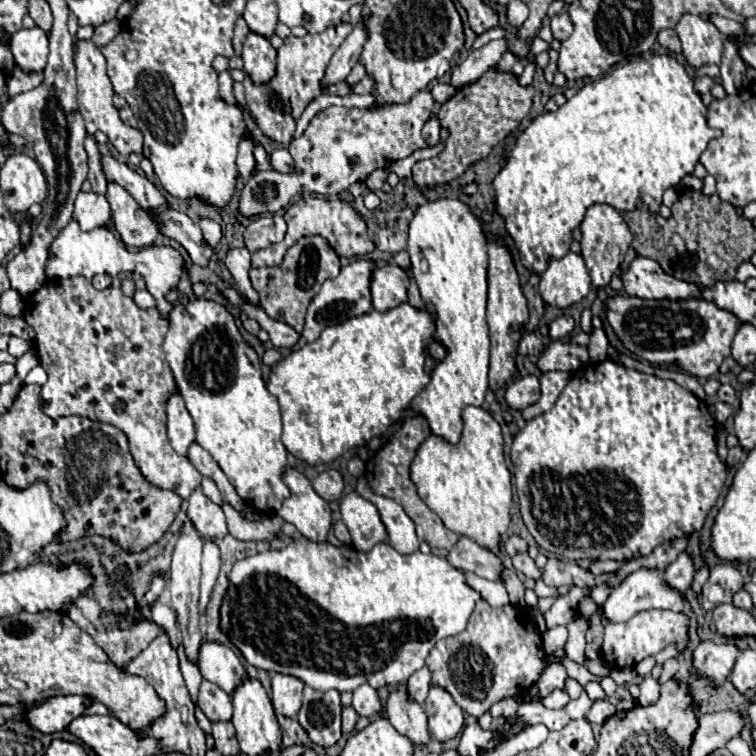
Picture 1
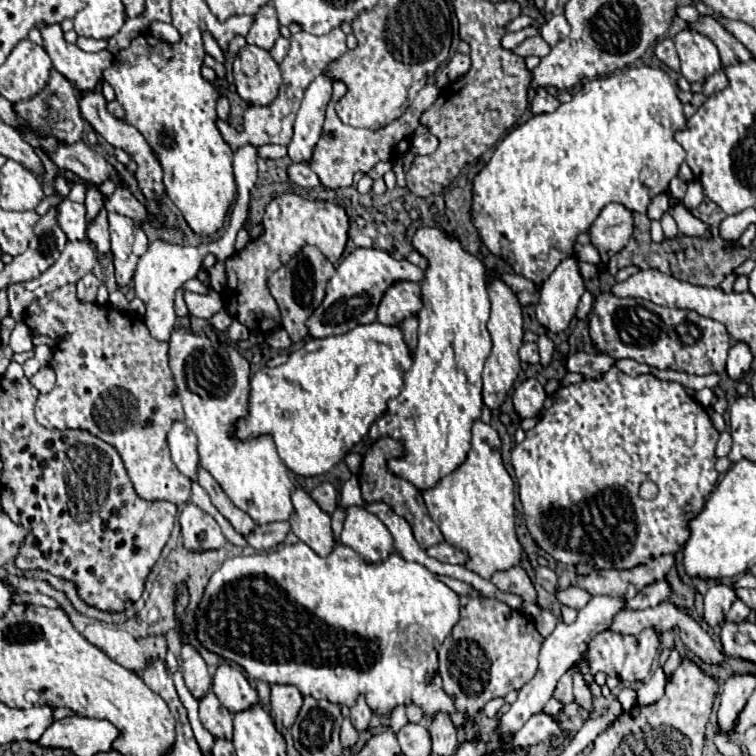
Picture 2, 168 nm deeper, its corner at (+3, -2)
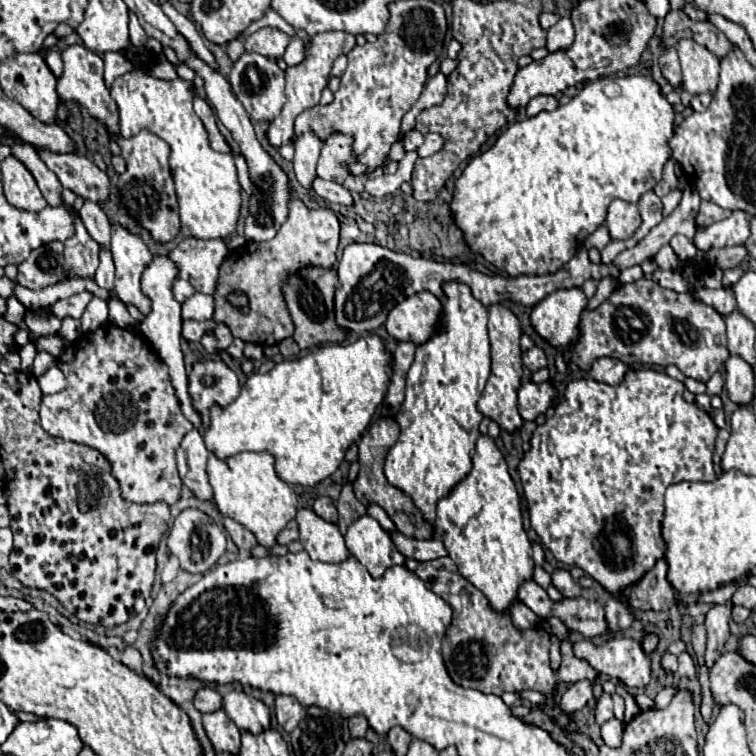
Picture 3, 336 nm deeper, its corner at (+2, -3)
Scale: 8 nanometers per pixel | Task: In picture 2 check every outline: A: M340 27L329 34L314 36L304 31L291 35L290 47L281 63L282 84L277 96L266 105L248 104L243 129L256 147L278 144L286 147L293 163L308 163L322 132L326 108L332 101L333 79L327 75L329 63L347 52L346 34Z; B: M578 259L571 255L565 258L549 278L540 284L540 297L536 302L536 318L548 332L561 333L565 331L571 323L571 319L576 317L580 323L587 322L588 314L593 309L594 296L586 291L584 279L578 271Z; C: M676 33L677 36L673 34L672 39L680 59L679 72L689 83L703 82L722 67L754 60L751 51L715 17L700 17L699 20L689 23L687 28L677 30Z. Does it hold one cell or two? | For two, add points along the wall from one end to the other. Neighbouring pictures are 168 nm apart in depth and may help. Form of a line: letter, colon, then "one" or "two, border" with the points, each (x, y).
A: two, border (325, 71), (304, 91), (294, 117), (293, 133), (286, 147)
B: two, border (586, 291), (579, 298), (575, 310), (576, 316)
C: two, border (687, 27), (692, 27), (707, 36), (716, 47), (722, 66)

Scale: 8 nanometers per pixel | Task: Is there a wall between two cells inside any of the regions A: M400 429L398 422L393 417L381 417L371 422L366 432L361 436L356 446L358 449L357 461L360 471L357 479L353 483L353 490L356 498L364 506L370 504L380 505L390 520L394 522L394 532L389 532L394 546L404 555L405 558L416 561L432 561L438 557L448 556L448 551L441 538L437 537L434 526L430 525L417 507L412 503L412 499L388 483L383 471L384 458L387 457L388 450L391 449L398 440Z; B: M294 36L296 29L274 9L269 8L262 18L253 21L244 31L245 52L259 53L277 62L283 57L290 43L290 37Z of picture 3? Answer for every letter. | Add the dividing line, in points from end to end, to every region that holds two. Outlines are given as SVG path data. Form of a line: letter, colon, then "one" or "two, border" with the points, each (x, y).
A: two, border (395, 530), (418, 539), (436, 537)
B: two, border (244, 36), (264, 26), (270, 26), (281, 30), (289, 37)

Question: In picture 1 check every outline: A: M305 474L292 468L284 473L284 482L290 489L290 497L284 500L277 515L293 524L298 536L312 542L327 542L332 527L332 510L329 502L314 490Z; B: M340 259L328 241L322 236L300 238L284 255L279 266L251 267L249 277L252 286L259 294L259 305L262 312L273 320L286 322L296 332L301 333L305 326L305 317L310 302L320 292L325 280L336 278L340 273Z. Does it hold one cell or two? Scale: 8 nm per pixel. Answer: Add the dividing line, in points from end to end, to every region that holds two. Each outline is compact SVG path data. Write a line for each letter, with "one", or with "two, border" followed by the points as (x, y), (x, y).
A: one
B: one

